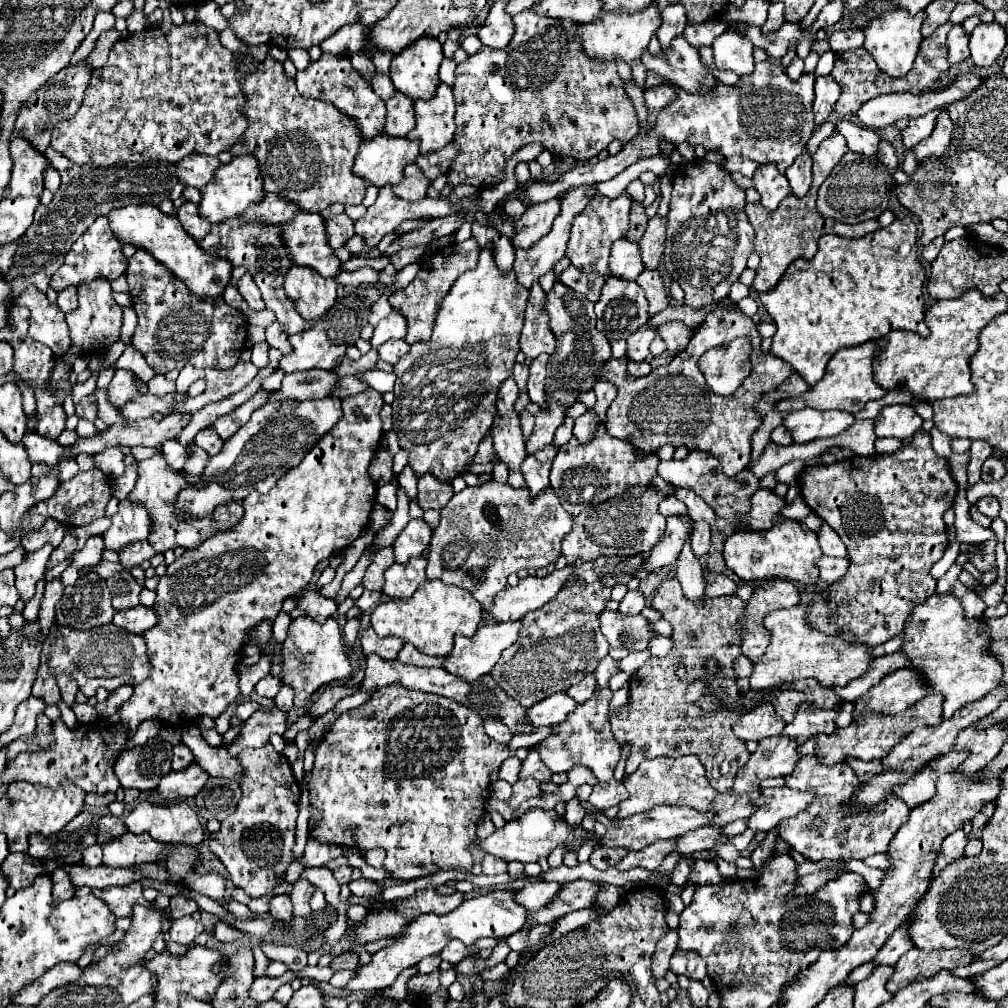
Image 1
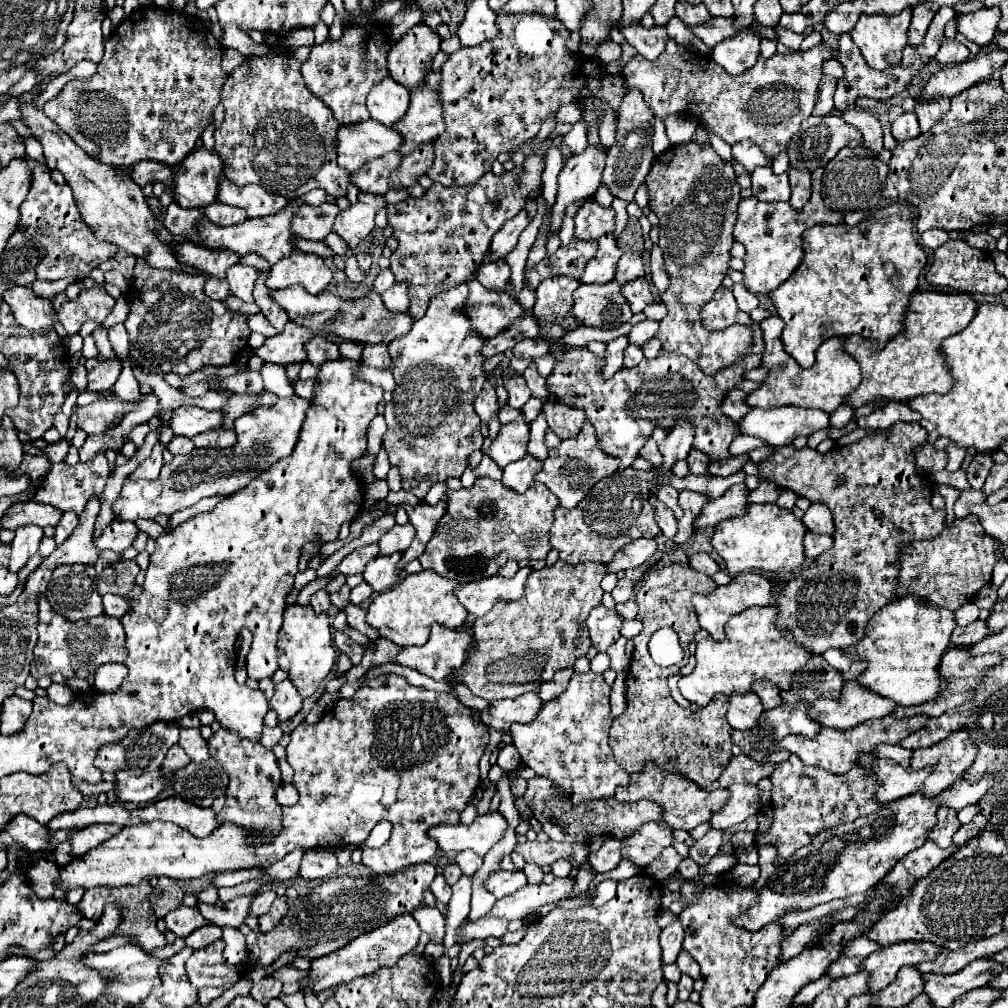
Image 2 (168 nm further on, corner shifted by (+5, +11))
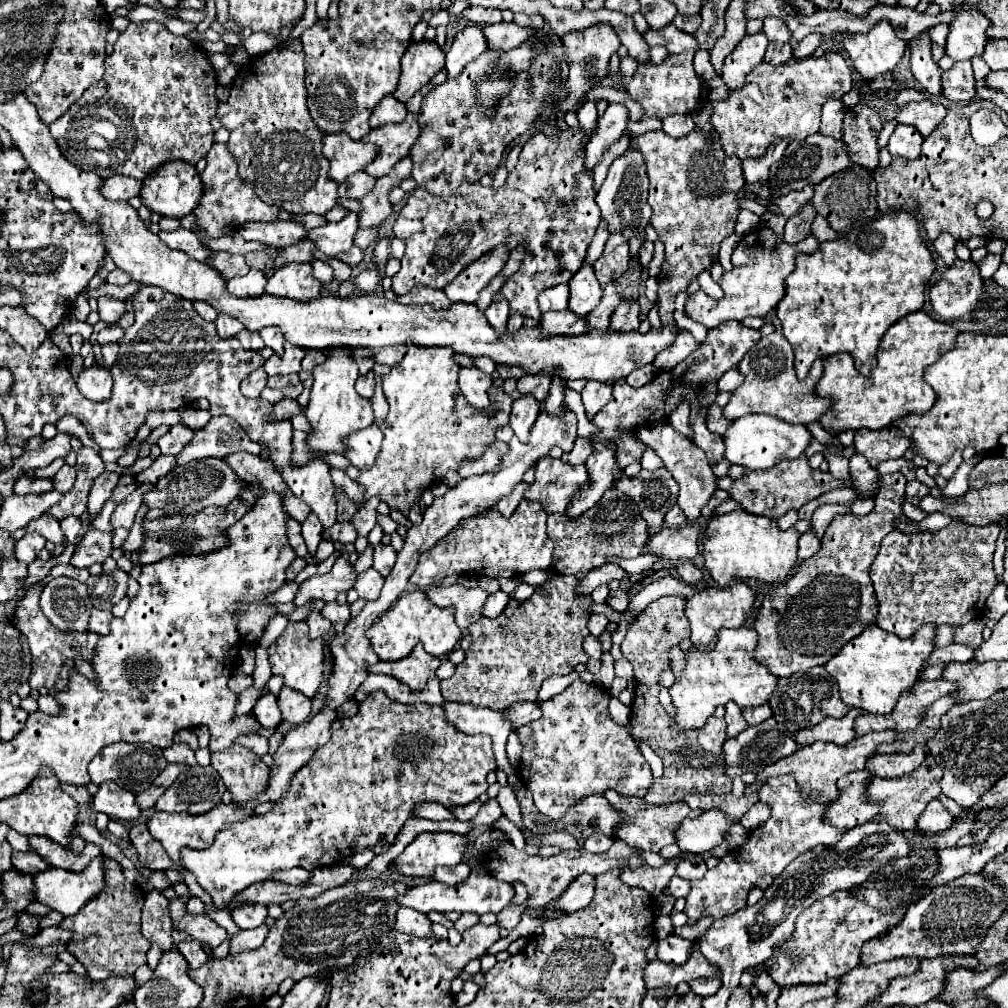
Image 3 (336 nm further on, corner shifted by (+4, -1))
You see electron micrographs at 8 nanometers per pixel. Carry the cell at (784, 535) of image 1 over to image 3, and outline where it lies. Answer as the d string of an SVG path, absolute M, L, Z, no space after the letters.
M733 510L707 522L701 534L703 564L719 586L731 586L751 578L771 584L783 582L795 568L797 540L799 532L795 528L779 530L775 520L767 520L765 516L751 516L743 510Z

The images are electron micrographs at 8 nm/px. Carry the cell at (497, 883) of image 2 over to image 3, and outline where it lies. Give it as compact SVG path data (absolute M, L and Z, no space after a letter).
M473 866L469 878L457 886L449 886L449 884L431 880L431 882L421 884L421 886L411 886L405 894L399 894L395 900L401 906L415 908L417 912L423 912L423 914L433 912L433 910L435 912L457 910L457 912L477 912L481 916L487 912L493 912L493 914L501 912L505 906L509 906L513 894L515 894L515 890L511 884L503 884L501 880L495 880L493 876L487 876L483 870L477 870L477 866Z

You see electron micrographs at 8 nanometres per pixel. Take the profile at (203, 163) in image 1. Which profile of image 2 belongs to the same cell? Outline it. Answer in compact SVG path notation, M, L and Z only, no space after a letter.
M142 160L138 164L134 164L134 182L140 184L140 186L146 186L150 182L168 182L172 180L172 166L168 164L160 164L160 162L154 162L154 160Z

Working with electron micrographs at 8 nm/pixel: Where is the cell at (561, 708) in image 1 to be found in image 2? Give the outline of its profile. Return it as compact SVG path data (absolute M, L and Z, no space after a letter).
M538 692L522 694L514 700L494 700L490 702L490 710L482 712L482 722L496 728L496 730L510 730L510 724L526 724L536 720L544 702L540 700Z

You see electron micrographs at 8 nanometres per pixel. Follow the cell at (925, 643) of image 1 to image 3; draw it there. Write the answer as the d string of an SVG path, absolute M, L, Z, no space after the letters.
M871 624L855 640L849 640L847 648L843 648L839 656L833 656L825 668L837 680L839 696L847 706L873 714L887 714L895 708L901 692L919 680L919 672L933 650L933 636L935 626L923 626L911 638L903 640Z

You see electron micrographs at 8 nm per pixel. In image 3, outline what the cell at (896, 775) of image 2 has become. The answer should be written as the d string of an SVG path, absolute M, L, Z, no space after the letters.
M859 782L851 784L847 790L839 794L839 798L833 804L825 808L825 814L823 814L825 822L835 828L849 830L873 820L879 808L875 808L873 804L867 804L865 794L867 794L865 784L859 784Z

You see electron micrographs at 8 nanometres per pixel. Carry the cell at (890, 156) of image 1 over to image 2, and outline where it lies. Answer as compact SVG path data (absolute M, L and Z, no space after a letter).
M854 104L842 114L842 118L862 132L866 148L870 148L874 154L880 154L884 150L884 144L882 144L882 126L880 126L878 118L874 118L870 112L856 110Z

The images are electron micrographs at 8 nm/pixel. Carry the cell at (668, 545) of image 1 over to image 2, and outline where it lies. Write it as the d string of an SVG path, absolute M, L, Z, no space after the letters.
M656 538L634 540L634 544L628 544L626 548L622 548L622 552L618 552L618 556L614 556L614 560L608 564L608 570L620 572L620 570L628 570L628 568L638 568L648 558L652 558L656 550L658 550Z

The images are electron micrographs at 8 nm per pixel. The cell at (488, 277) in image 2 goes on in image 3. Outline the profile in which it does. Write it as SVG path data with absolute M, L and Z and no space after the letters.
M499 292L493 296L491 306L485 310L485 318L489 322L491 328L495 328L495 332L499 336L503 336L505 326L507 326L507 316L509 316L509 308L507 308L507 300L503 300L503 296L499 296Z

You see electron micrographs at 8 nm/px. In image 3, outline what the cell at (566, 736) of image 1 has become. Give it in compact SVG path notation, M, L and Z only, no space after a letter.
M575 680L563 694L539 702L539 720L519 728L517 736L523 744L521 780L533 792L535 806L541 814L559 820L575 800L603 794L605 790L643 798L653 784L651 768L627 728L611 720L609 700L611 692L607 688Z

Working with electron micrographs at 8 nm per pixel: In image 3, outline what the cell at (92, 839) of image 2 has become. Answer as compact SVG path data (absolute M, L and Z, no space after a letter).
M29 836L29 846L33 852L37 852L49 866L63 868L69 872L81 872L89 866L93 858L97 858L101 852L95 844L87 844L81 854L73 854L67 848L61 848L53 840L47 840L45 836Z

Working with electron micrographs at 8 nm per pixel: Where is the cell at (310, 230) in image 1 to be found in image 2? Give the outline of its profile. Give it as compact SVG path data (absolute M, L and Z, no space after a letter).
M290 200L276 214L262 216L262 218L248 218L246 222L236 224L236 226L228 226L228 228L212 224L210 220L202 218L202 240L192 240L192 242L202 244L202 246L210 246L210 248L226 248L226 250L236 252L238 256L244 256L248 252L256 252L274 266L278 260L290 256L292 250L296 250L294 248L294 238L296 236L294 236L290 224L292 224L292 218L294 218L294 214L300 206L302 206L302 200Z

